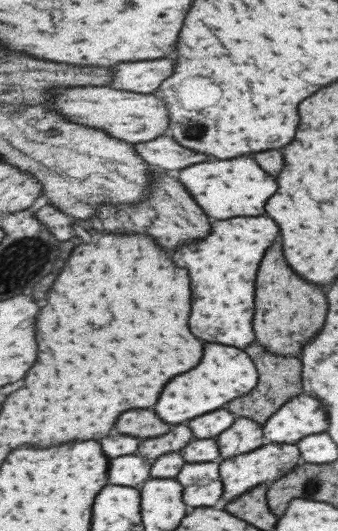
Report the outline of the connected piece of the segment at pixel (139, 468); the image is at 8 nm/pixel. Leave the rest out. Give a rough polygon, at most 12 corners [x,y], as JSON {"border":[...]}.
{"border":[[137,453],[109,463],[109,483],[141,487],[152,461]]}

